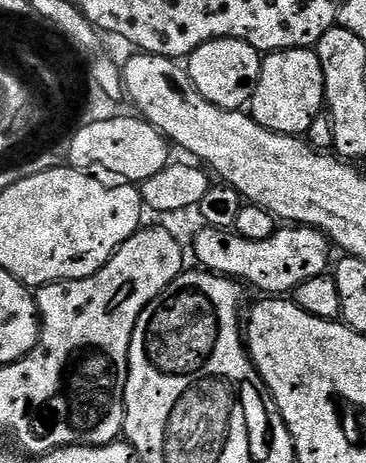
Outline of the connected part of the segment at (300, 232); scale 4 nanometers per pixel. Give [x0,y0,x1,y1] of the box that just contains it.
[193,225,331,296]

